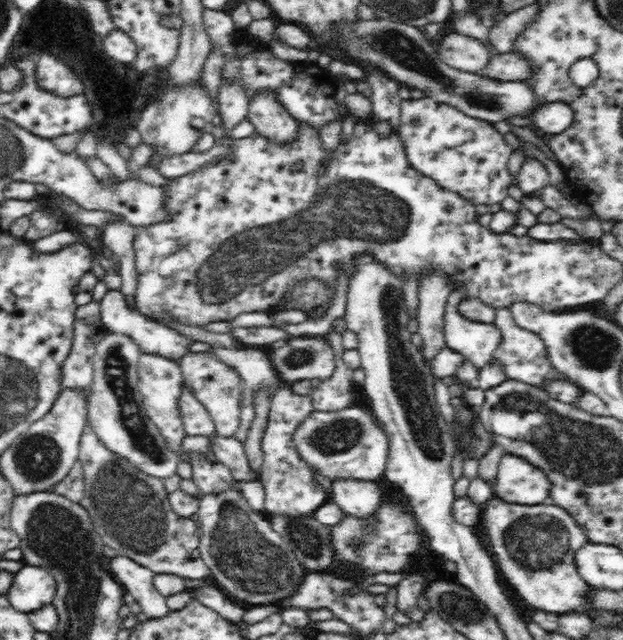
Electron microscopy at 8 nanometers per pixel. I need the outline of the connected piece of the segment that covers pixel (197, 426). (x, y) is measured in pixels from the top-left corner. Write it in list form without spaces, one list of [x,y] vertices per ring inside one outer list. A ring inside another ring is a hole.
[[[187,385],[183,386],[181,396],[178,396],[178,410],[187,435],[213,438],[217,434],[217,428],[207,409]]]

